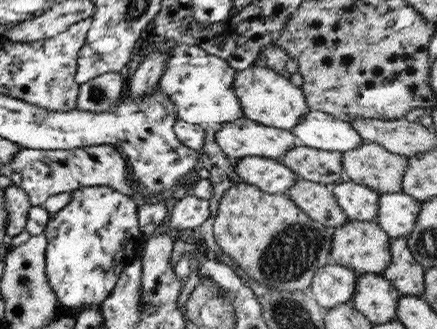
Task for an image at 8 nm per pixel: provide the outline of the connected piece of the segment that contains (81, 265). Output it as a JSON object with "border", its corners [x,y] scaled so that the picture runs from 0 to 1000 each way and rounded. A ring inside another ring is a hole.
{"border":[[[204,565],[162,584],[162,614],[135,644],[117,647],[101,711],[110,720],[108,815],[112,860],[144,936],[231,924],[268,863],[272,833],[291,802],[325,778],[334,723],[318,705],[314,626],[300,596],[263,584],[249,565]]]}

